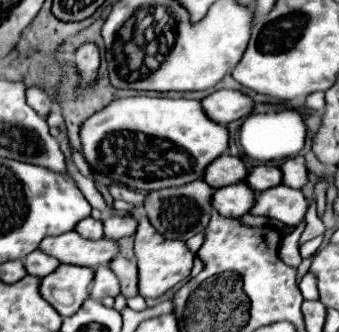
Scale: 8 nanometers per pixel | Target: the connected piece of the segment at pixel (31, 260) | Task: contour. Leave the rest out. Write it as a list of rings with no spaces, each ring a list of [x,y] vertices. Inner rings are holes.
[[[35,250],[35,252],[31,252],[31,254],[25,258],[25,268],[27,268],[27,272],[33,274],[33,276],[41,276],[41,278],[49,276],[49,274],[55,272],[59,266],[61,266],[59,260],[55,260],[55,258],[49,256],[49,254],[43,254],[41,250]]]

